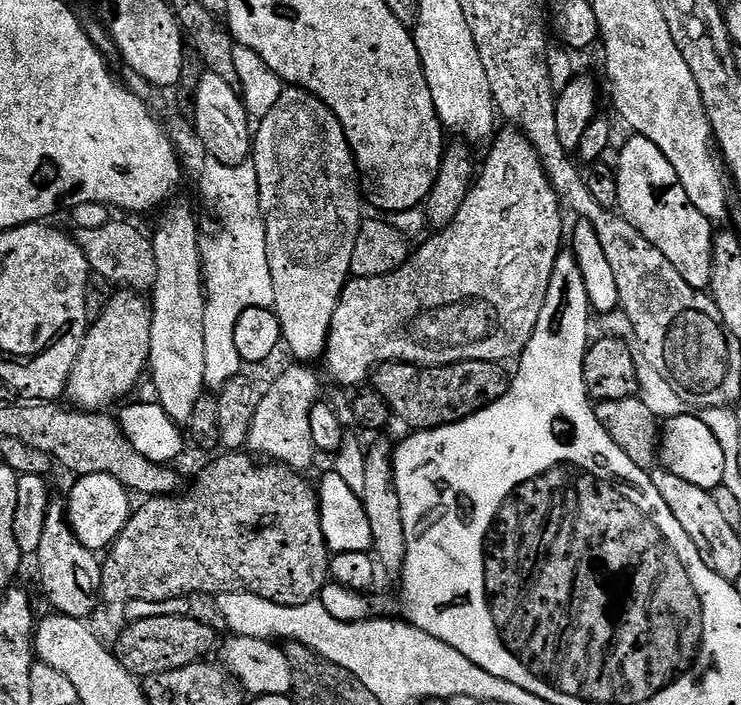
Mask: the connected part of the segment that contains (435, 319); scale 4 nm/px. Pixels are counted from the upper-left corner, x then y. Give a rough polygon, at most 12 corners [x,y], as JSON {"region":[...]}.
{"region":[[501,131],[466,202],[388,276],[349,279],[322,357],[515,361],[565,213]]}

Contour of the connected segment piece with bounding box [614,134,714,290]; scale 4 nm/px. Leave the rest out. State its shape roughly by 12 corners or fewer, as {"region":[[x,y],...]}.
{"region":[[645,136],[614,160],[620,215],[697,290],[714,224]]}

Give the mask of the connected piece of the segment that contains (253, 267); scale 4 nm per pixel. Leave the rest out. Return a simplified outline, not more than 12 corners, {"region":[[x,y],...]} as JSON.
{"region":[[208,162],[204,387],[241,375],[234,326],[272,308],[252,163]]}

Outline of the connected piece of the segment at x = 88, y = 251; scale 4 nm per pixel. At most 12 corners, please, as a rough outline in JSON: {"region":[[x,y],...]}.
{"region":[[124,220],[74,236],[89,269],[151,293],[152,241]]}

